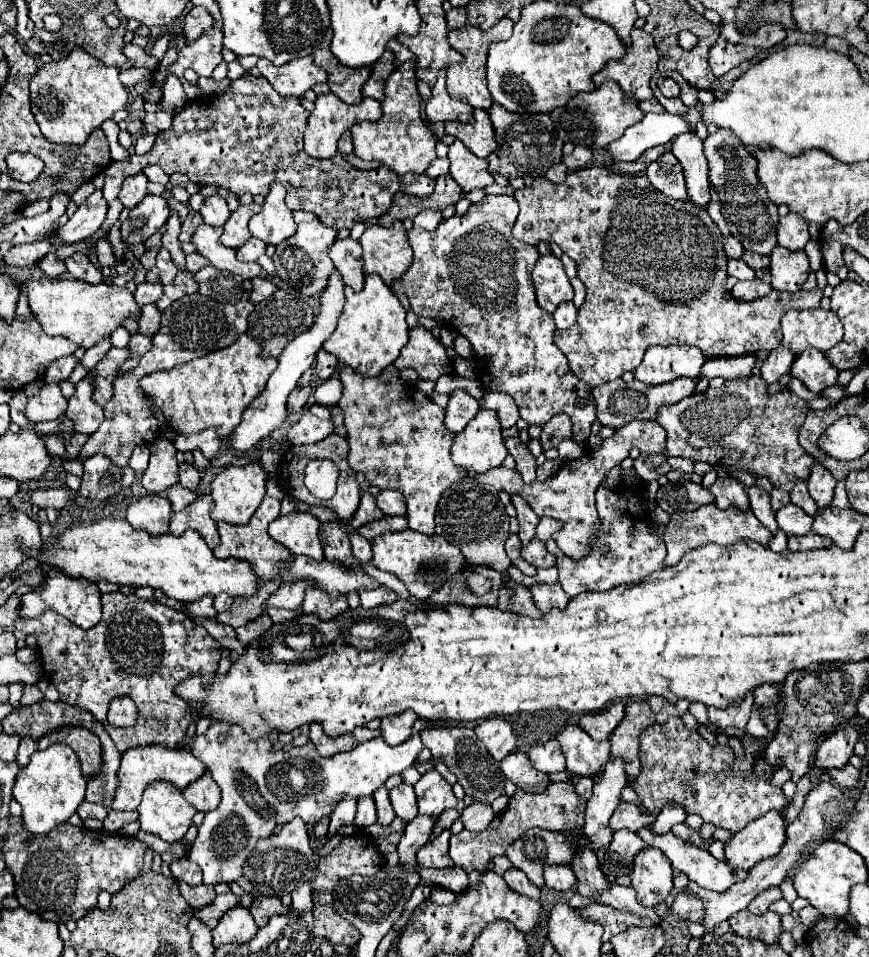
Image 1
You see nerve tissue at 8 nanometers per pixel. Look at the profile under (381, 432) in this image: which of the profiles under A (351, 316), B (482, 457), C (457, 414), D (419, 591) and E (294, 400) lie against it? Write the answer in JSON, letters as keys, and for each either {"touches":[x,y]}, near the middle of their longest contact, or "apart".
{"A":{"touches":[363,374]},"B":{"touches":[452,457]},"C":{"touches":[446,426]},"D":{"touches":[420,532]},"E":"apart"}

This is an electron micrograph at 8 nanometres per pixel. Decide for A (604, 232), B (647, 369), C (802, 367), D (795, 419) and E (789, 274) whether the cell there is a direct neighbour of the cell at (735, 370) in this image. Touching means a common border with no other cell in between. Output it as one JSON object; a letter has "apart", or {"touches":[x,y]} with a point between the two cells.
{"A":{"touches":[731,356]},"B":{"touches":[702,368]},"C":"apart","D":{"touches":[738,377]},"E":"apart"}

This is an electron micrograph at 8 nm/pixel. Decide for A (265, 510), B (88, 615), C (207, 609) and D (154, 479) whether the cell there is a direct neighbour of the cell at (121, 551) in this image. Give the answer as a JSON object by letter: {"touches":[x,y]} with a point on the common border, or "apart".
{"A":{"touches":[241,559]},"B":{"touches":[74,575]},"C":{"touches":[200,598]},"D":"apart"}

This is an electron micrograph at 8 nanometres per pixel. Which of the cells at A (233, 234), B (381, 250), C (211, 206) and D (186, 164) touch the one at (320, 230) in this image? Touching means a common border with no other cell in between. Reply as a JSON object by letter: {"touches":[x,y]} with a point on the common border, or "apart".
{"A":"apart","B":"apart","C":"apart","D":{"touches":[317,217]}}

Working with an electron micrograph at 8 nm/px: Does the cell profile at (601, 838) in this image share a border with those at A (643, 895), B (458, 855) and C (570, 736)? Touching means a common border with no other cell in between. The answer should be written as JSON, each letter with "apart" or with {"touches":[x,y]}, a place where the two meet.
{"A":"apart","B":{"touches":[584,813]},"C":{"touches":[602,768]}}

